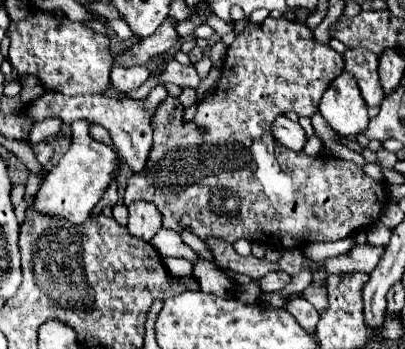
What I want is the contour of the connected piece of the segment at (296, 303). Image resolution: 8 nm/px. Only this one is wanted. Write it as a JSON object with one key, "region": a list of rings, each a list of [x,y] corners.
{"region":[[[292,300],[286,304],[286,310],[298,320],[298,324],[306,330],[306,332],[314,332],[316,324],[318,324],[318,312],[312,308],[312,304],[308,304],[306,300]]]}

